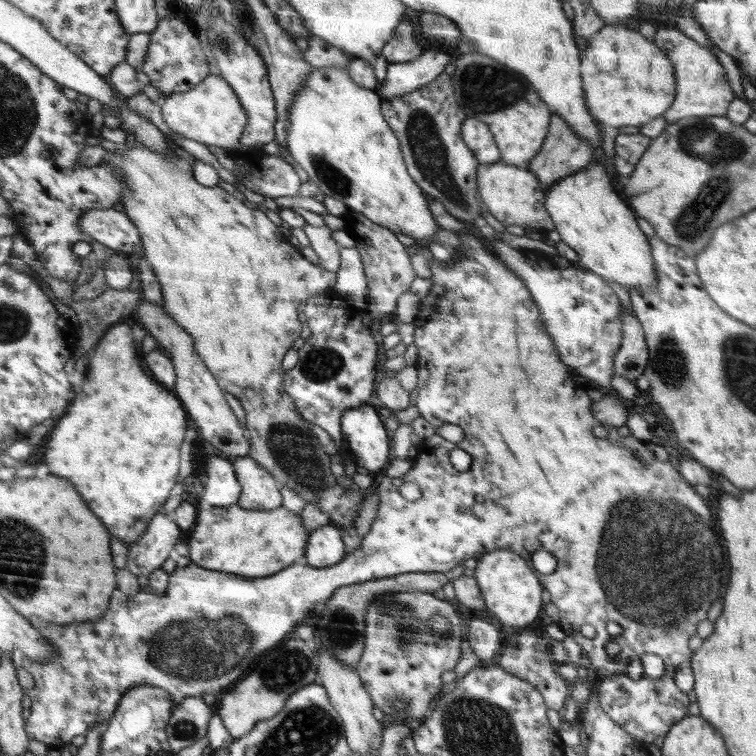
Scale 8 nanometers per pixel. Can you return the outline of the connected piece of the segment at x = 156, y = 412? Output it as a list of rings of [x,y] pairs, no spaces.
[[[124,323],[112,325],[104,332],[96,350],[94,350],[94,354],[90,358],[86,377],[88,384],[86,382],[84,383],[82,394],[78,394],[78,398],[72,401],[72,404],[69,406],[69,411],[64,417],[51,424],[52,437],[50,438],[50,442],[48,442],[46,463],[52,468],[54,474],[64,476],[64,478],[72,480],[78,486],[78,490],[82,492],[82,496],[86,496],[86,502],[90,504],[90,508],[94,508],[94,512],[98,512],[98,516],[102,516],[102,520],[106,520],[106,528],[110,528],[110,536],[120,538],[128,547],[133,542],[137,542],[145,534],[154,515],[160,512],[162,504],[166,502],[166,498],[170,496],[170,490],[176,484],[178,466],[180,466],[180,446],[182,446],[182,442],[186,438],[184,436],[186,434],[186,412],[184,412],[182,401],[178,400],[177,396],[170,394],[168,390],[164,390],[160,384],[156,384],[148,374],[144,374],[142,360],[138,356],[136,346],[134,346],[132,330],[130,330],[130,326],[126,326]]]

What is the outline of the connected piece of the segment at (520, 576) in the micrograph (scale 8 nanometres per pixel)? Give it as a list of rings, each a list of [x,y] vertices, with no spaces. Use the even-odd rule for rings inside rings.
[[[493,551],[477,558],[474,578],[480,585],[485,608],[490,610],[502,626],[515,630],[532,624],[542,608],[542,584],[540,578],[526,566],[525,558],[514,551]]]

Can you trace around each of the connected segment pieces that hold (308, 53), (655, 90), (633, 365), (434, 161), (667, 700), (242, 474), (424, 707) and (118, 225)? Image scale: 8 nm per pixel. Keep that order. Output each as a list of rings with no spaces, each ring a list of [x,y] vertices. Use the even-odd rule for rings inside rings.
[[[313,34],[308,37],[308,48],[304,50],[303,57],[314,69],[322,69],[324,66],[346,69],[352,59],[352,56],[349,56],[343,50],[332,46]]]
[[[604,25],[596,34],[587,38],[586,48],[582,51],[582,81],[585,82],[586,100],[590,100],[590,108],[594,108],[594,116],[598,116],[598,120],[602,124],[608,126],[640,126],[640,124],[648,124],[650,120],[658,118],[660,114],[664,114],[668,110],[668,106],[674,100],[676,94],[676,80],[674,80],[674,66],[669,59],[668,54],[662,50],[659,45],[654,46],[654,42],[642,36],[640,32],[634,29],[628,29],[624,25]]]
[[[621,305],[619,317],[622,325],[620,348],[613,355],[613,374],[636,381],[646,368],[649,352],[640,321]]]
[[[440,74],[429,84],[399,96],[382,99],[382,112],[390,120],[390,128],[402,136],[402,152],[406,152],[409,173],[422,188],[446,209],[446,213],[460,221],[476,225],[484,223],[482,211],[486,206],[477,196],[477,168],[480,166],[476,154],[461,136],[461,124],[466,114],[458,106],[451,76]]]
[[[627,672],[612,675],[602,681],[597,697],[602,710],[645,746],[658,736],[664,736],[673,724],[686,717],[691,704],[687,694],[678,689],[673,675],[668,674],[657,679],[643,674],[639,680],[633,680]]]
[[[246,457],[232,460],[238,483],[241,485],[241,496],[237,500],[240,508],[254,510],[273,510],[281,506],[281,485],[273,474],[258,462]]]
[[[411,592],[404,597],[398,594],[382,595],[369,604],[365,612],[365,652],[361,656],[356,671],[369,696],[377,705],[379,714],[393,714],[397,710],[391,706],[392,700],[405,702],[405,712],[414,720],[424,720],[428,712],[428,704],[438,699],[438,692],[442,688],[440,676],[446,670],[453,670],[461,657],[461,629],[462,619],[458,617],[456,610],[448,600],[441,600],[432,593]],[[439,614],[449,622],[449,635],[445,639],[435,637],[429,620]]]
[[[108,207],[91,210],[80,221],[81,227],[100,244],[124,254],[134,256],[143,252],[142,239],[136,225],[122,211]]]

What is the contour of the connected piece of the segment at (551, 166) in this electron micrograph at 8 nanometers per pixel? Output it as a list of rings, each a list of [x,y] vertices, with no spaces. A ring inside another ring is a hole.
[[[552,114],[548,138],[542,143],[540,152],[525,165],[525,168],[537,176],[541,188],[545,192],[559,180],[580,172],[592,162],[592,147],[585,140],[576,137],[575,133],[572,128],[569,128],[569,124],[562,120],[561,116]]]

